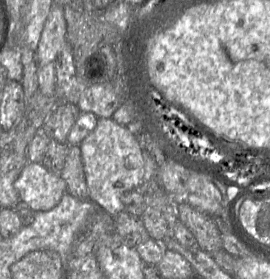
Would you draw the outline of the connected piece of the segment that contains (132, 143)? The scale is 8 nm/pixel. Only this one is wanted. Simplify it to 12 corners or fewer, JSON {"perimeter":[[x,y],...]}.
{"perimeter":[[98,118],[79,145],[89,200],[112,216],[146,183],[132,127]]}

